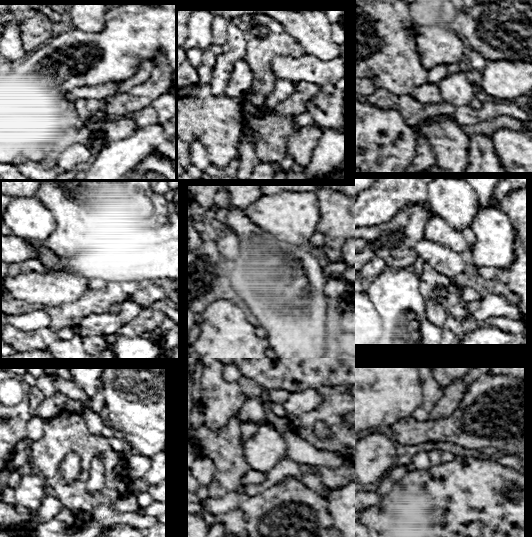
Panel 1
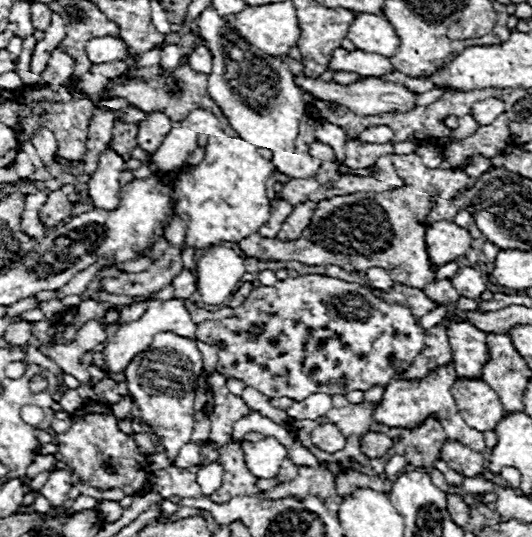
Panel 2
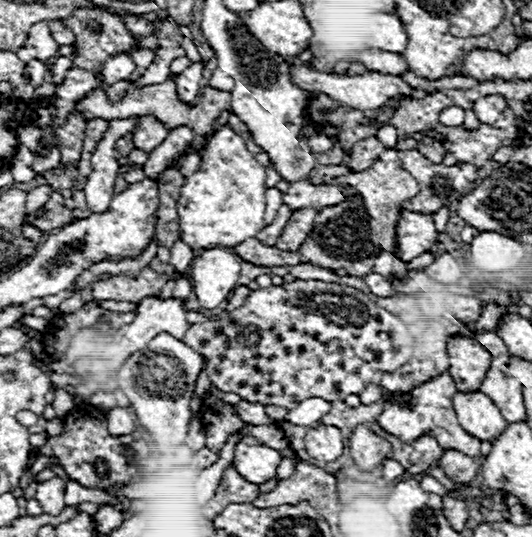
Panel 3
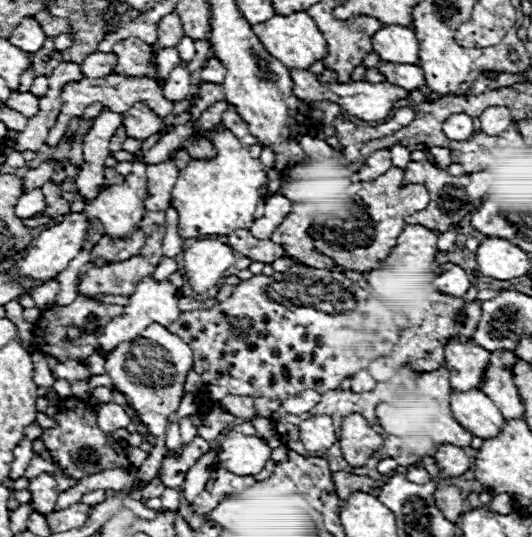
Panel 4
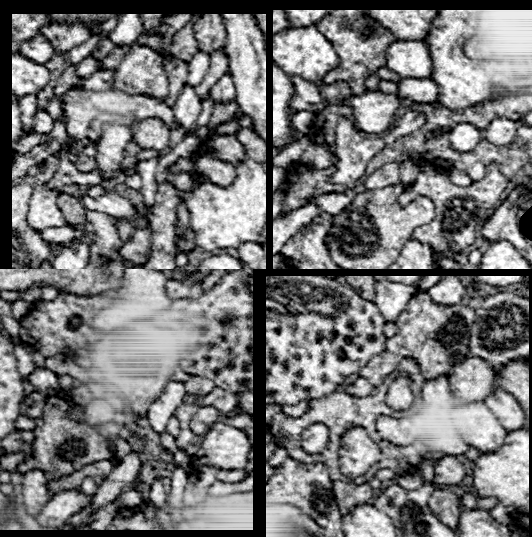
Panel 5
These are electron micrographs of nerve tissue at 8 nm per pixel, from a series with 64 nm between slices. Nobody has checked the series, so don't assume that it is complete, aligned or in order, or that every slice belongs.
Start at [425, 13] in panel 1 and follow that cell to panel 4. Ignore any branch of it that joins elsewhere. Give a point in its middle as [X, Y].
[452, 198]

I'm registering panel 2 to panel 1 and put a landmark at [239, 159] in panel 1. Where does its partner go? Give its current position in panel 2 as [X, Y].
[87, 153]

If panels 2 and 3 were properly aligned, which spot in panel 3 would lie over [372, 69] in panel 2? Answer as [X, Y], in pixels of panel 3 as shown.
[377, 64]

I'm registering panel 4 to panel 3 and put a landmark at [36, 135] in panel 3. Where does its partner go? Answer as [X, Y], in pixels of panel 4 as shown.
[27, 125]

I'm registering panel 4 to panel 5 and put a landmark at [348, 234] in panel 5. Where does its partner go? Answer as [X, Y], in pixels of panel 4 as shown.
[341, 224]

